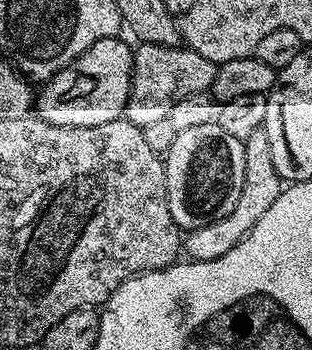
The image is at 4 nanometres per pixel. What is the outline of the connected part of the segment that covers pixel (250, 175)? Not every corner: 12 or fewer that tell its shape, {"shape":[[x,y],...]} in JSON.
{"shape":[[265,128],[244,147],[244,187],[224,219],[191,229],[184,253],[220,259],[282,194]]}

